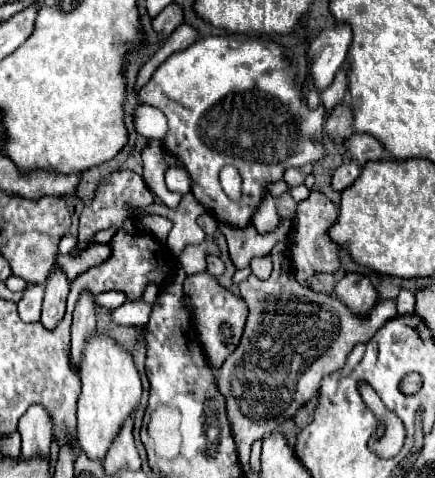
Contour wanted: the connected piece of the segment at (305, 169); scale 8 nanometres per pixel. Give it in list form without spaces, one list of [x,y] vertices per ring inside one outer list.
[[[306,164],[298,170],[298,168],[288,168],[286,174],[284,174],[284,180],[290,184],[290,186],[296,186],[300,182],[304,182],[304,178],[313,172],[313,166]]]

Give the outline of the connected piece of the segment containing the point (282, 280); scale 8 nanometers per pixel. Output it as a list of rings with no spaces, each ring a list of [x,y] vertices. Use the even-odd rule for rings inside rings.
[[[280,242],[280,258],[274,262],[272,276],[268,280],[258,280],[256,276],[250,276],[248,280],[240,282],[240,296],[248,304],[250,314],[238,348],[220,368],[216,386],[226,398],[226,410],[240,462],[248,462],[252,442],[278,430],[284,420],[294,418],[298,408],[308,404],[320,392],[322,378],[330,372],[338,372],[346,364],[346,358],[356,344],[372,338],[372,334],[382,324],[396,316],[396,304],[394,300],[380,300],[376,308],[368,314],[368,318],[356,318],[338,298],[314,292],[294,278],[294,270],[290,268],[290,260],[286,256],[286,242]]]

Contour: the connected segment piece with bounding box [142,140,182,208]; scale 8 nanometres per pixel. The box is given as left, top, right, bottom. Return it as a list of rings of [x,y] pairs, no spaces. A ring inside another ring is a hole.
[[[150,140],[148,146],[142,150],[142,162],[144,162],[144,182],[146,186],[168,206],[168,208],[176,208],[182,200],[180,194],[168,192],[166,184],[164,184],[164,174],[168,170],[164,154],[162,154],[162,142],[158,140]]]

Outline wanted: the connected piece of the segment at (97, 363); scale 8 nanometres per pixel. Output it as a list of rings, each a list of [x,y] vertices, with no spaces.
[[[94,332],[84,350],[78,376],[82,380],[82,394],[78,398],[78,440],[90,458],[104,460],[114,438],[118,438],[118,430],[122,430],[122,422],[134,418],[134,412],[138,410],[142,398],[140,376],[132,356],[112,338],[98,332]]]

